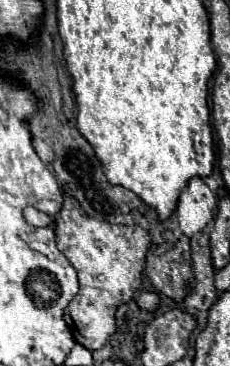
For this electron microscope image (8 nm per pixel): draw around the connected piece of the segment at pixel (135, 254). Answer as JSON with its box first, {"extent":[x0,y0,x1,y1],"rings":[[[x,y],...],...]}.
{"extent":[23,196,151,350],"rings":[[[67,196],[61,210],[51,218],[49,214],[45,212],[39,212],[35,210],[33,206],[27,206],[23,210],[23,216],[25,220],[31,224],[31,226],[49,226],[51,222],[55,222],[55,242],[57,242],[57,248],[69,258],[69,262],[73,264],[73,268],[77,270],[77,278],[79,278],[79,292],[77,296],[73,298],[73,302],[69,302],[69,306],[65,308],[65,322],[75,338],[77,344],[85,346],[87,350],[99,350],[107,344],[109,336],[117,330],[115,326],[115,310],[119,304],[125,304],[133,298],[135,290],[141,286],[141,274],[143,274],[143,268],[145,268],[145,254],[149,250],[149,244],[151,244],[151,238],[149,238],[149,232],[143,230],[141,226],[123,226],[123,224],[109,224],[105,220],[97,220],[97,218],[89,218],[83,210],[81,210],[81,204]]]}

